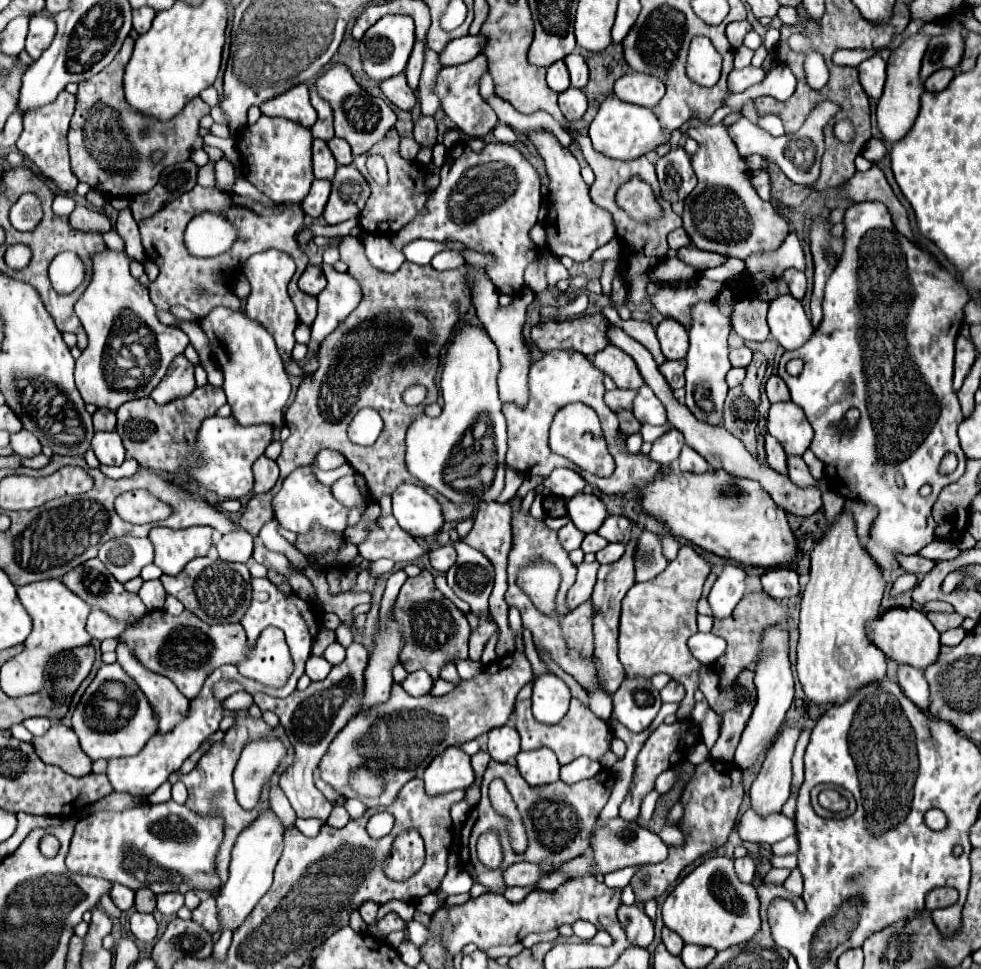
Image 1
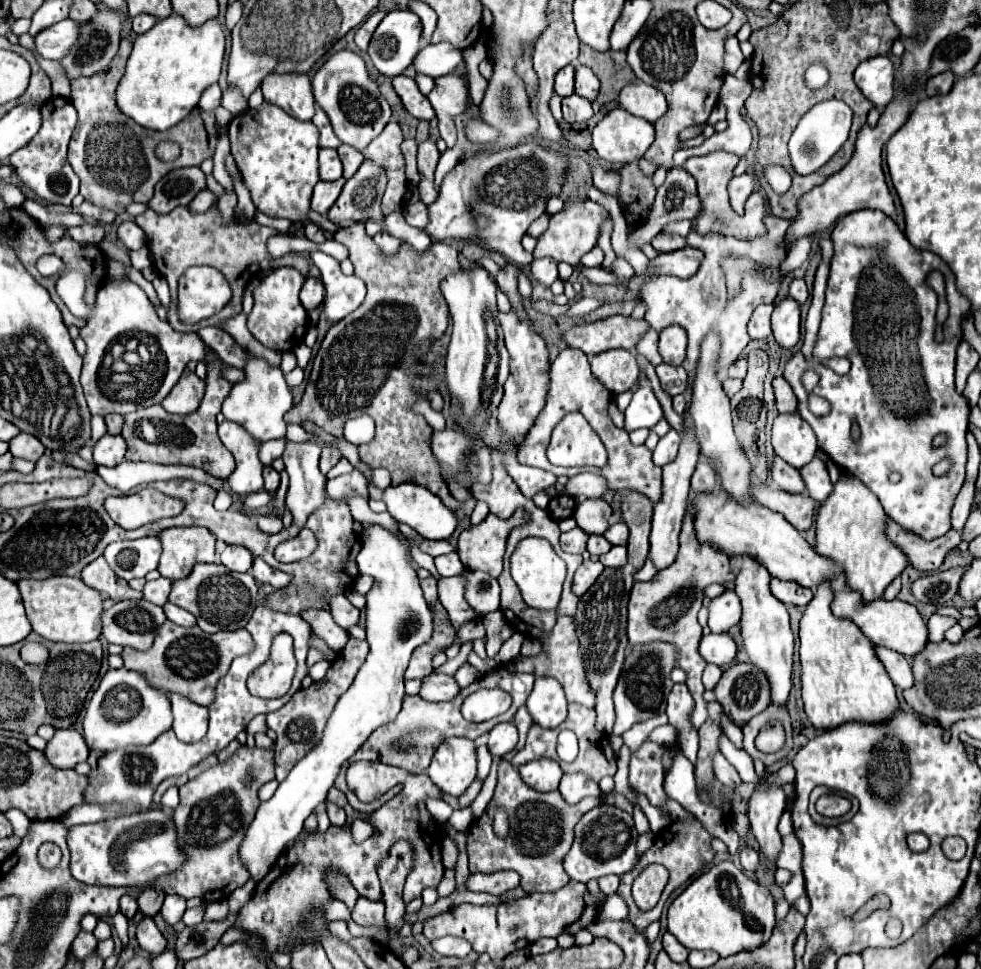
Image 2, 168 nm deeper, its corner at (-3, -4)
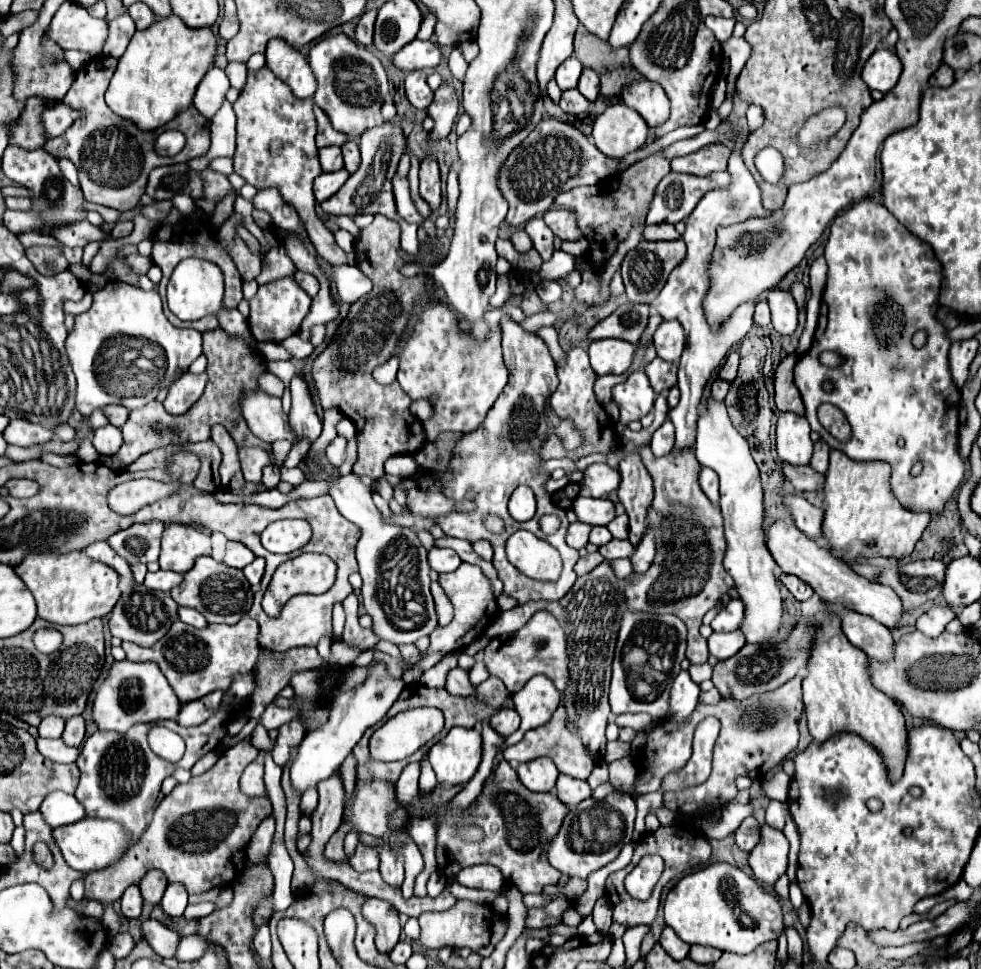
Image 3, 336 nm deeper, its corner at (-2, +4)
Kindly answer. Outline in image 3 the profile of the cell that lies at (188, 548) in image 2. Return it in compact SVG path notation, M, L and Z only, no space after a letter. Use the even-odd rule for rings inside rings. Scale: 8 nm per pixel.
M172 524L166 528L162 536L162 552L160 552L160 568L174 572L188 572L196 558L210 556L210 536L198 528Z

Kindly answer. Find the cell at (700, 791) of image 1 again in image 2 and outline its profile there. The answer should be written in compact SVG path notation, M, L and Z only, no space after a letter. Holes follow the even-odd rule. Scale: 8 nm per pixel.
M691 818L691 820L675 820L675 822L671 822L665 830L661 830L661 832L657 834L653 846L641 856L639 864L635 866L635 870L631 870L629 874L623 874L623 876L621 876L621 886L619 886L617 894L625 898L625 902L627 902L627 906L629 906L629 922L633 922L637 930L645 930L651 922L659 920L661 910L663 910L663 904L665 904L665 900L669 898L669 894L671 894L675 888L679 888L681 884L685 884L695 872L699 872L705 864L709 864L709 862L713 860L715 850L713 850L713 846L711 846L711 840L713 840L713 834L709 834L709 832L705 830L705 826L703 826L697 818ZM649 864L661 864L661 866L665 866L665 868L669 870L669 884L665 886L659 904L657 904L651 912L643 912L643 910L639 910L637 904L631 900L631 884L633 884L633 880L641 874L641 870L647 868Z

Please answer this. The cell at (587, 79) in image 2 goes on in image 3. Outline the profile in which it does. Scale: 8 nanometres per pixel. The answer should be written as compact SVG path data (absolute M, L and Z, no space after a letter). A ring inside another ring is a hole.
M584 68L580 82L578 82L578 90L582 96L586 96L590 102L596 100L598 92L600 92L600 82L598 82L598 74L594 74L594 70Z

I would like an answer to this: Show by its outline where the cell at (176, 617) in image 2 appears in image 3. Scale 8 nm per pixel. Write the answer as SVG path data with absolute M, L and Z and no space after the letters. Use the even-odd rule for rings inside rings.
M180 608L178 614L180 614L180 620L186 622L186 624L192 624L192 626L196 626L196 628L206 628L206 626L208 626L206 618L204 618L198 610L192 610L192 608Z

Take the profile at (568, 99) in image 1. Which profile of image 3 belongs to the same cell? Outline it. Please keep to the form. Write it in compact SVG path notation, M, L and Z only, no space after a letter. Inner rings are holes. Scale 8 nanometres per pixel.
M566 90L566 92L562 92L562 98L560 98L558 106L560 106L566 114L578 116L578 114L584 114L584 112L588 110L590 102L588 102L578 90Z

